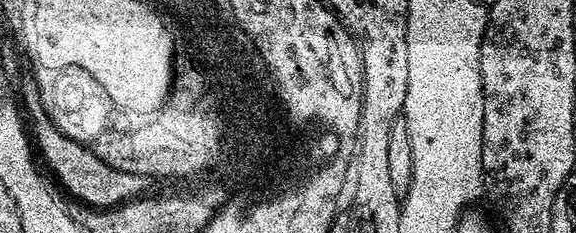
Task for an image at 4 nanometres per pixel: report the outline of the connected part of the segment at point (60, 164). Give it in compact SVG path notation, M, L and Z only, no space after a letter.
M26 70L20 78L18 86L20 90L20 102L25 106L30 125L30 134L33 138L37 151L40 152L55 176L57 183L63 186L72 194L73 199L83 202L85 205L94 206L97 209L111 209L114 206L123 205L133 198L139 197L148 186L151 186L151 179L144 174L130 173L128 170L110 167L105 161L99 160L98 156L86 149L85 146L78 144L72 138L68 138L56 125L49 120L48 113L45 112L41 102L40 85L36 74L31 70Z

